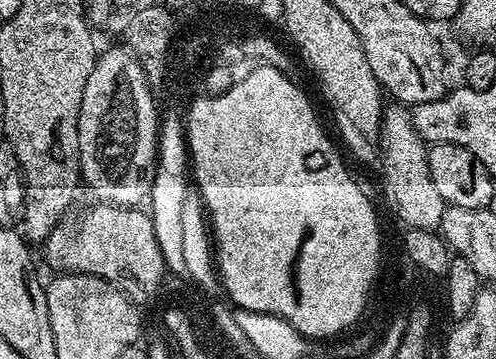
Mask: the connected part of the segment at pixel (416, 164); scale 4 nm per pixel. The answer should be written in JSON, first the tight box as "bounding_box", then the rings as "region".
{"bounding_box":[379,105,447,231],"region":[[[405,105],[386,106],[381,112],[383,146],[379,151],[381,163],[381,191],[389,202],[397,219],[409,229],[437,231],[443,221],[447,204],[431,177],[431,165],[427,165],[429,147],[413,124],[413,112]]]}

